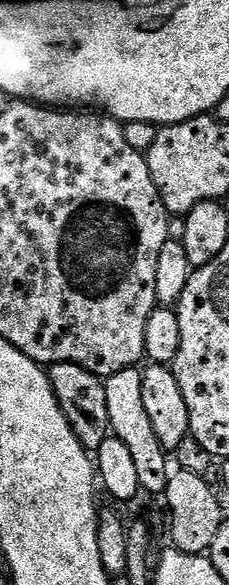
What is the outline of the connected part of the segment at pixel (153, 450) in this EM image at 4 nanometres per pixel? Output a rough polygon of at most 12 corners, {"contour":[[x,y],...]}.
{"contour":[[144,372],[106,379],[110,434],[125,443],[144,492],[162,496],[168,452],[145,413]]}

